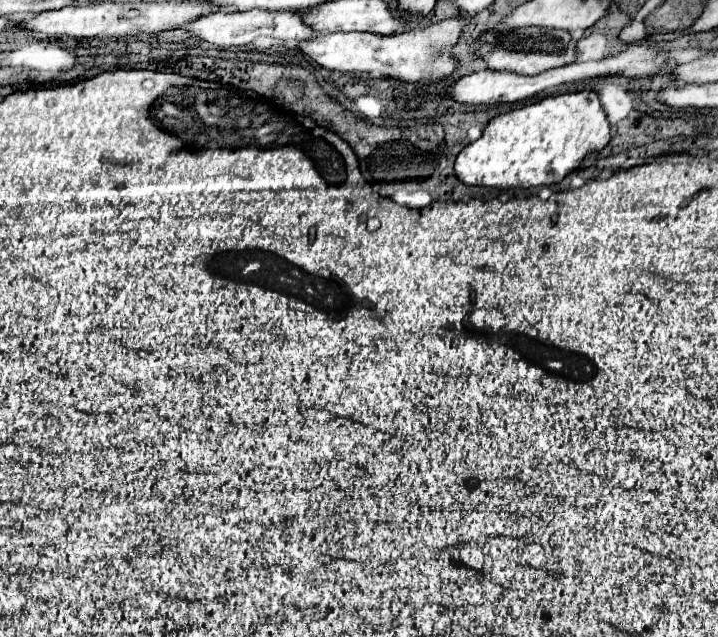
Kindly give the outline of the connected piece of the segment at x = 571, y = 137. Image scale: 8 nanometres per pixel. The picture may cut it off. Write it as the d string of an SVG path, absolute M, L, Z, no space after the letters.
M583 91L583 93L545 97L539 103L525 105L491 119L483 135L457 155L455 177L465 185L497 187L497 189L511 189L511 187L527 189L537 185L555 185L561 183L569 173L579 171L583 167L583 161L589 157L589 153L603 151L609 139L611 139L609 121L597 93Z

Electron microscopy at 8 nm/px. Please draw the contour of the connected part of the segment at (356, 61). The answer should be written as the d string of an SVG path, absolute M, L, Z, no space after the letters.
M472 15L445 19L425 29L415 29L401 35L375 35L375 33L317 33L317 37L297 43L297 49L309 55L315 63L333 71L367 71L373 75L389 75L409 83L439 81L457 69L457 59L449 53L456 45L462 29Z

